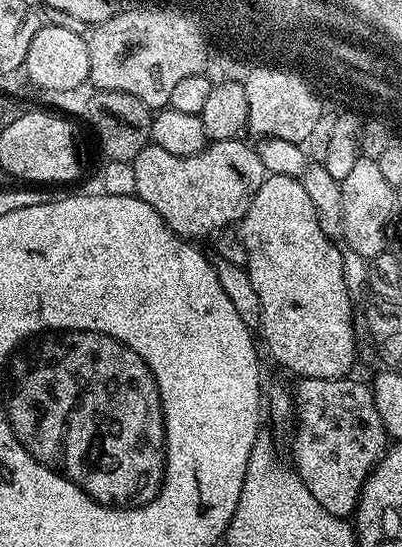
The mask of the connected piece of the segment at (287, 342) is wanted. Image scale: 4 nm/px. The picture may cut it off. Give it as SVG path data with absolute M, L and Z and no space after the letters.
M269 175L259 185L255 201L251 201L241 220L239 234L247 249L251 285L255 285L259 305L263 305L260 330L265 331L265 343L274 361L303 379L346 378L357 359L357 331L353 328L351 292L343 277L343 251L321 228L315 205L311 205L311 197L307 197L301 179Z

